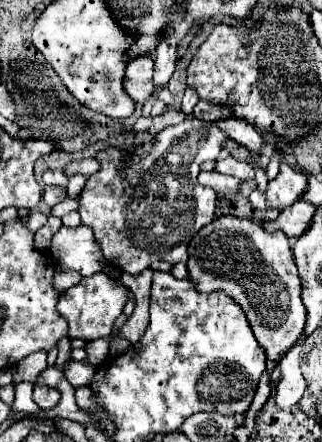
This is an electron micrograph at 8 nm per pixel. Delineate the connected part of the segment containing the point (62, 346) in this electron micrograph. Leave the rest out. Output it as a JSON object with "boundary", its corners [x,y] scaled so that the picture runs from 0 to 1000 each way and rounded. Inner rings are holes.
{"boundary":[[[202,760],[196,765],[199,767],[189,767],[177,778],[180,805],[171,821],[171,826],[177,826],[177,830],[183,830],[183,835],[189,837],[196,835],[196,826],[202,824],[202,819],[217,814],[214,801],[224,790],[224,783],[217,778],[217,767],[208,767],[214,762]]]}

